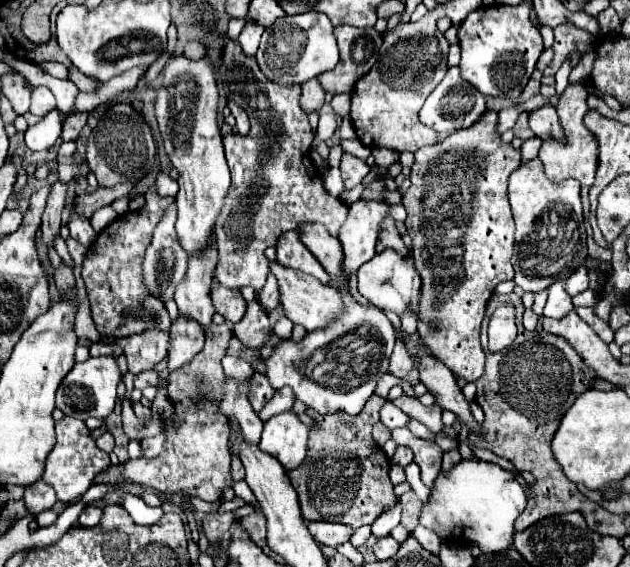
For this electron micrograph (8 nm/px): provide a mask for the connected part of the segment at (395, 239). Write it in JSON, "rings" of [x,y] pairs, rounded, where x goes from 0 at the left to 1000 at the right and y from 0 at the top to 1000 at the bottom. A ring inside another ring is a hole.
{"rings":[[[614,386],[614,393],[608,393],[608,407],[605,407],[602,429],[598,429],[598,446],[611,443],[611,439],[633,443],[633,450],[649,450],[643,429],[637,425],[637,414],[630,411],[627,393],[621,393],[621,386]]]}

